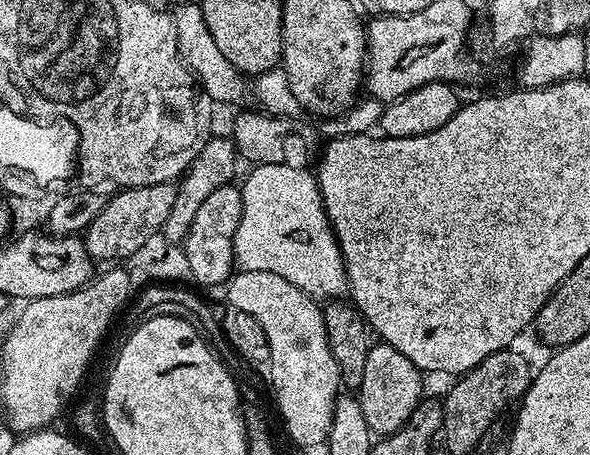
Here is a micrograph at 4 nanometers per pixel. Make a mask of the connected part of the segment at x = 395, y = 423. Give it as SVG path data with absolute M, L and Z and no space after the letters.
M378 342L371 347L365 363L364 380L356 395L360 402L360 410L364 410L364 419L368 421L371 433L384 437L389 432L400 430L404 422L410 420L412 410L416 410L418 401L423 399L423 373L400 350L385 342Z

